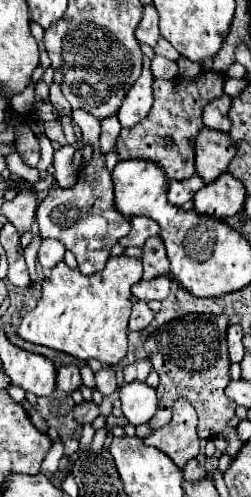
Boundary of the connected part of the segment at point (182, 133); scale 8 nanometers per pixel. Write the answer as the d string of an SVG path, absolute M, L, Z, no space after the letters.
M216 72L200 74L194 82L180 78L174 80L156 80L154 82L154 108L146 118L140 120L134 128L124 128L116 142L116 152L120 160L152 160L158 164L170 180L186 180L196 174L194 168L194 140L202 130L202 110L208 102L222 96L224 76Z

